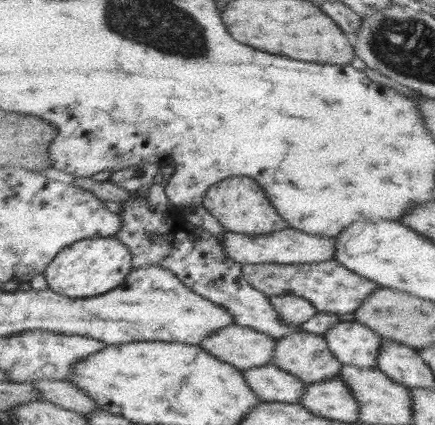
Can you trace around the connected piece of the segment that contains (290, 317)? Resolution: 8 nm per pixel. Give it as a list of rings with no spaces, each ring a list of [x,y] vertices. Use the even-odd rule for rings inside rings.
[[[302,295],[272,296],[270,301],[285,322],[291,326],[301,326],[303,323],[309,322],[319,311],[318,307],[310,302],[310,299],[306,299]]]

